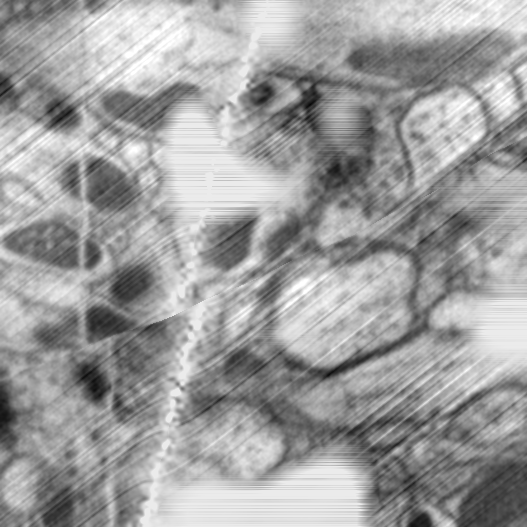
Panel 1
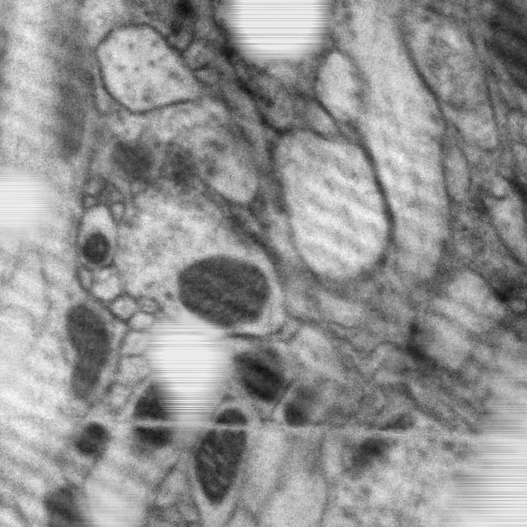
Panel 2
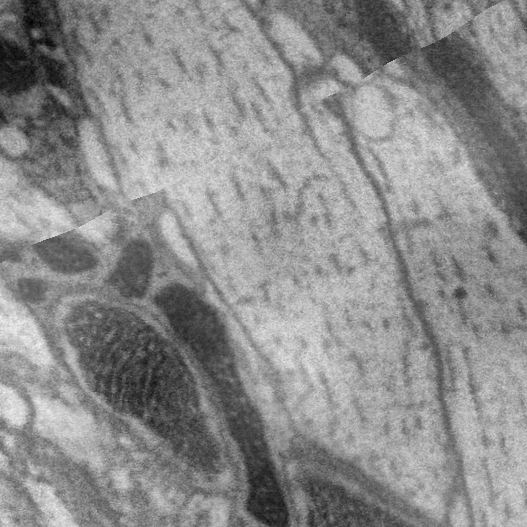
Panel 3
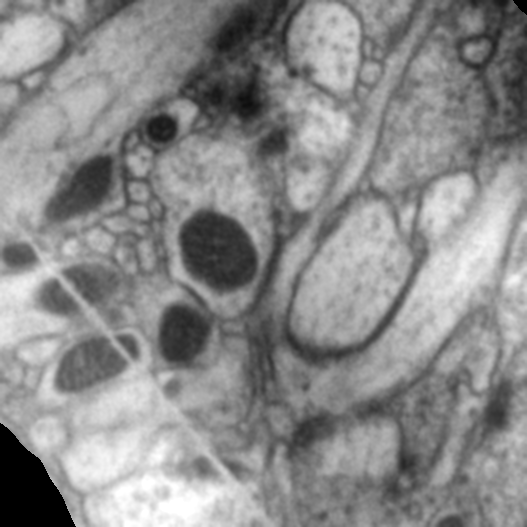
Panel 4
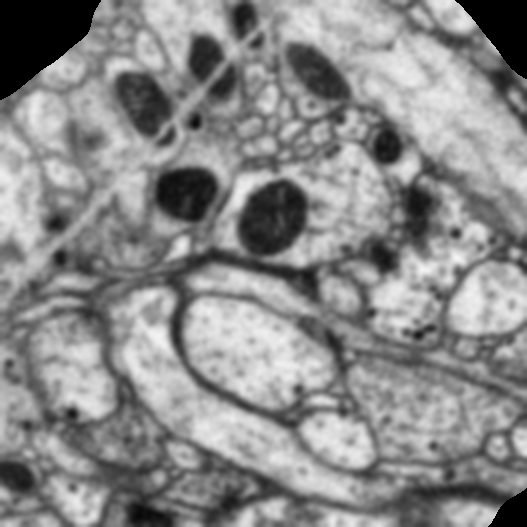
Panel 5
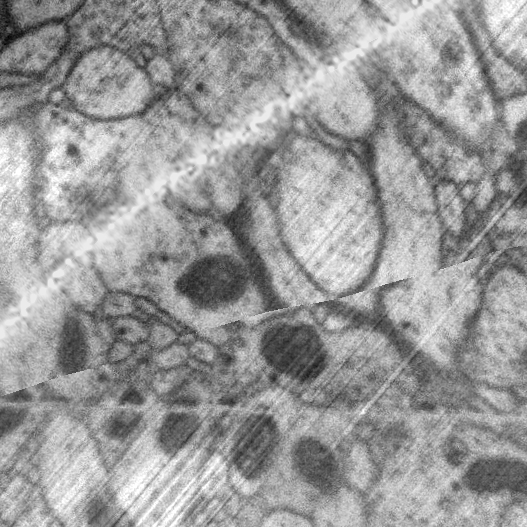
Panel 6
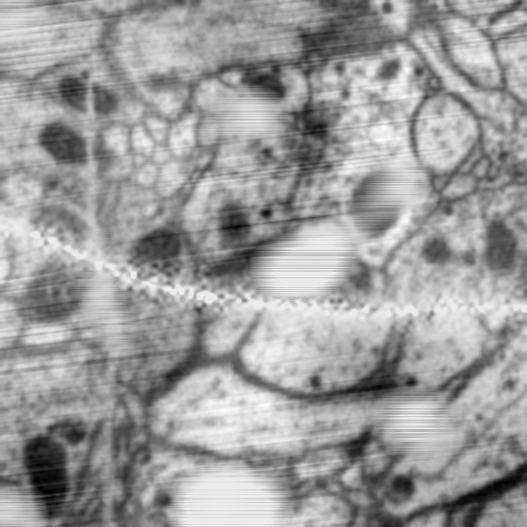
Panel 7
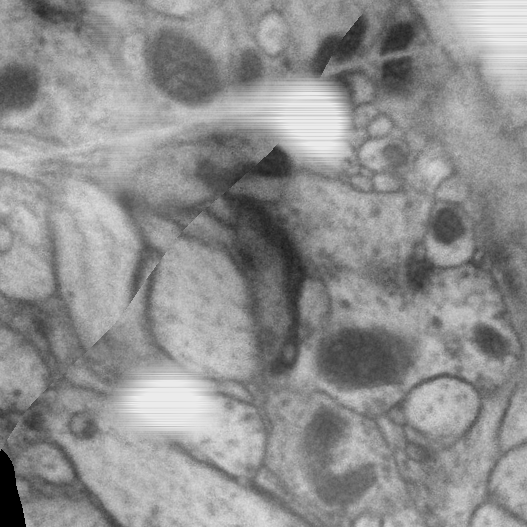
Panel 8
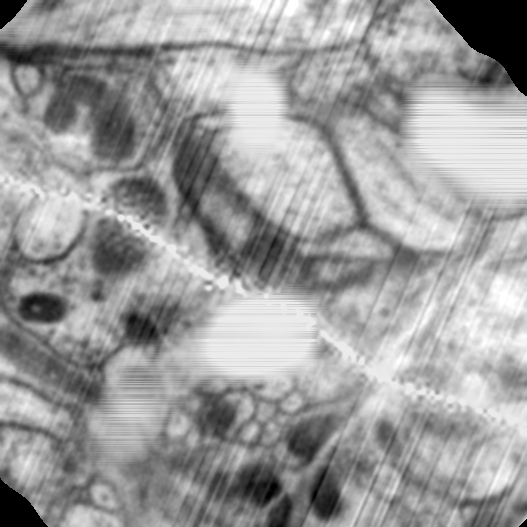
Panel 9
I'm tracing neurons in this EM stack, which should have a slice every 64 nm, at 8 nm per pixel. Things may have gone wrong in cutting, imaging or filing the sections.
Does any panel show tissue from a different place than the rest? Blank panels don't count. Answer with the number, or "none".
3

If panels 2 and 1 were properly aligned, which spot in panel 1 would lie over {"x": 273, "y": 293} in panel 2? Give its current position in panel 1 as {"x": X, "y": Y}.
{"x": 221, "y": 271}

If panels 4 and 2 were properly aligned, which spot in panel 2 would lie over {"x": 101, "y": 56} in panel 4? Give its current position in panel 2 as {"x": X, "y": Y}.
{"x": 1, "y": 242}

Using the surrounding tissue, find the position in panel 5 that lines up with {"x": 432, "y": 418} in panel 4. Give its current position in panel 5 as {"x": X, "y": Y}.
{"x": 130, "y": 449}

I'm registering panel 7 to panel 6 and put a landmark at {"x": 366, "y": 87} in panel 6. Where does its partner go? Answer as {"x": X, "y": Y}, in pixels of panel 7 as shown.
{"x": 449, "y": 375}

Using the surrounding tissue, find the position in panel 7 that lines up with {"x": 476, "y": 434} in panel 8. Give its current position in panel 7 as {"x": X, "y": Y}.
{"x": 477, "y": 104}

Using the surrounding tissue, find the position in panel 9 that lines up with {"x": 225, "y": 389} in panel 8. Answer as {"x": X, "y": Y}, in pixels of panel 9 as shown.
{"x": 220, "y": 118}

